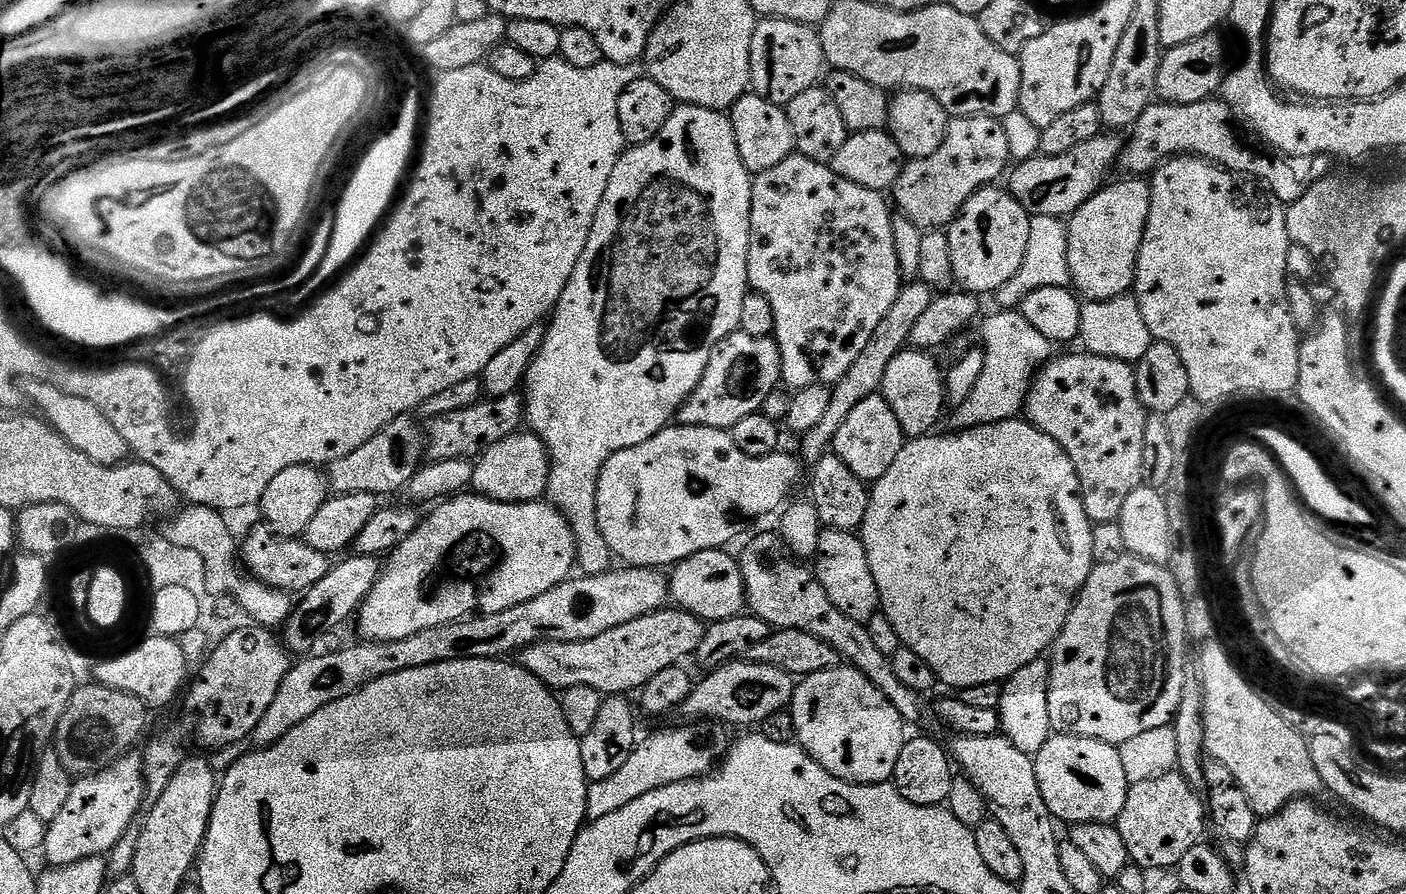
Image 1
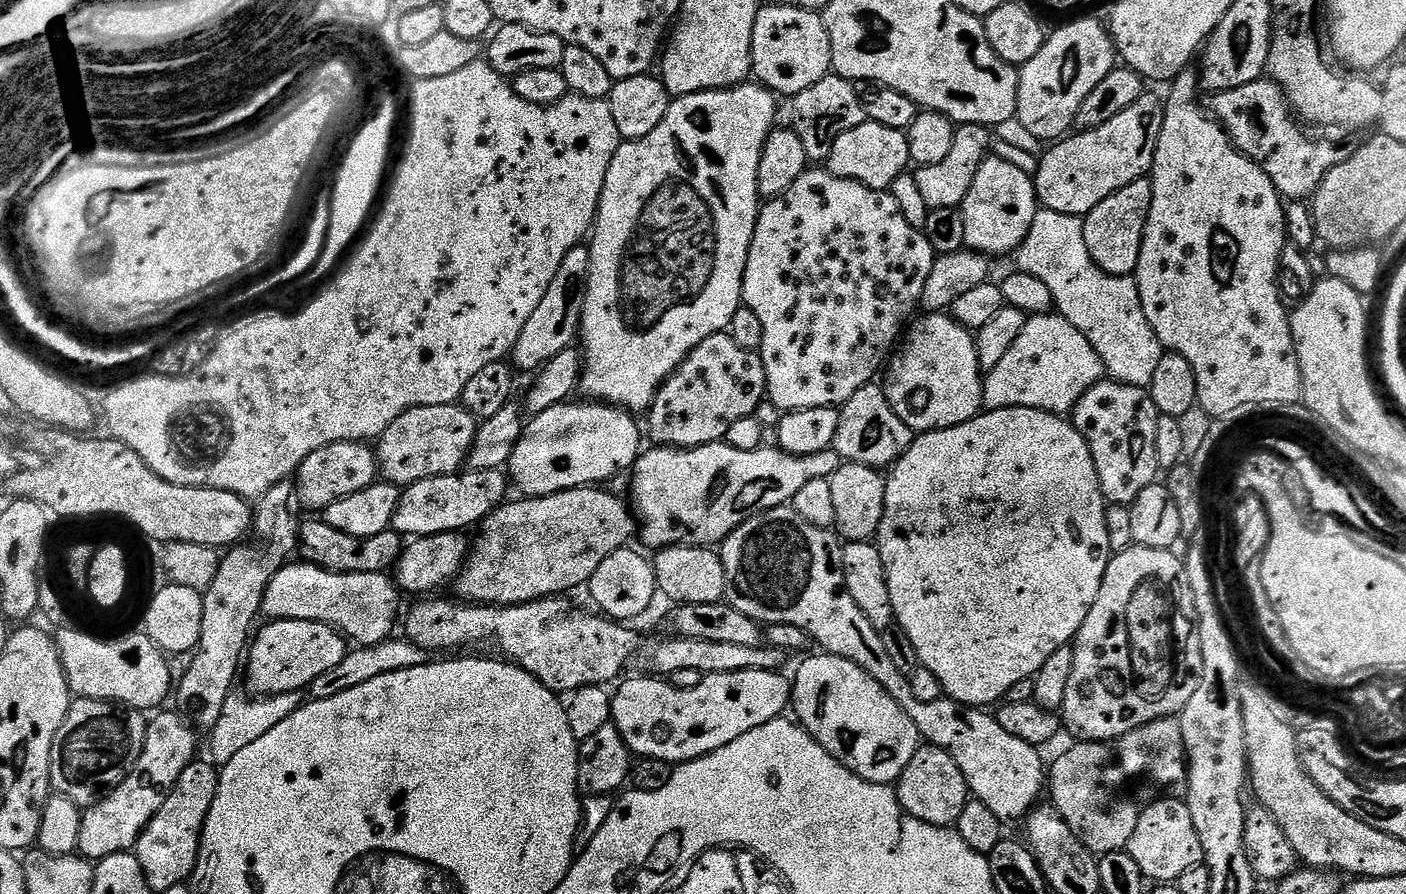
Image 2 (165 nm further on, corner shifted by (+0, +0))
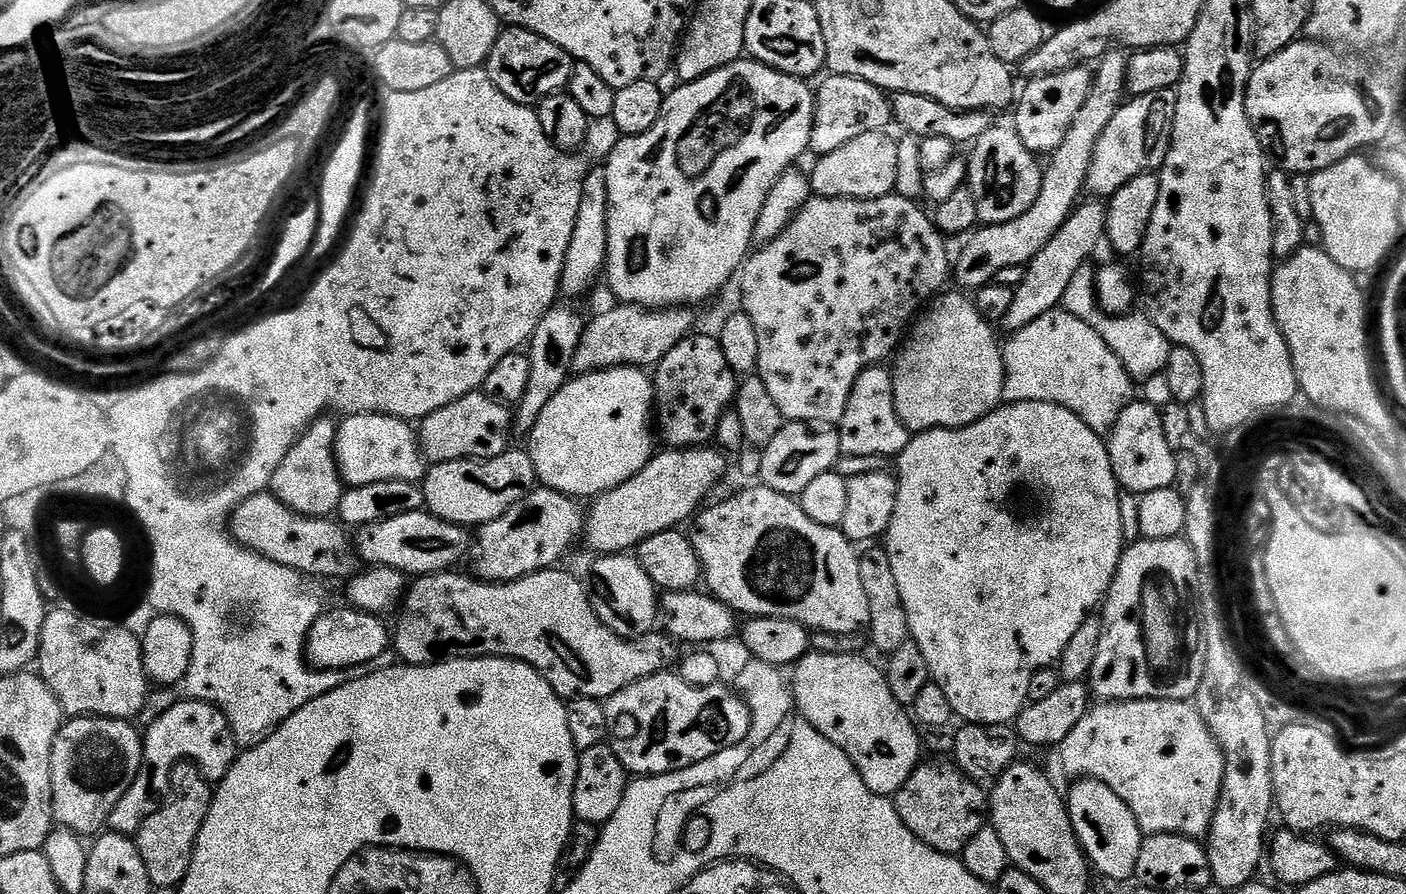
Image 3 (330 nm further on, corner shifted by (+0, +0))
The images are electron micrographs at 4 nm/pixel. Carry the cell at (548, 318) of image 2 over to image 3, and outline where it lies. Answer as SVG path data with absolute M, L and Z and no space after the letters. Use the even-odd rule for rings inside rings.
M600 164L585 173L582 203L579 207L578 222L575 223L574 237L566 252L563 274L560 276L560 292L566 296L580 296L594 284L603 273L608 257L608 169Z

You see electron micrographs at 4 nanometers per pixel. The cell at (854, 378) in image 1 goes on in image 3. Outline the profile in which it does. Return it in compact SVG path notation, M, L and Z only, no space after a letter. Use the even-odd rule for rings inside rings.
M1116 50L1109 51L1099 61L1100 69L1095 69L1092 89L1082 110L1078 110L1078 118L1074 118L1066 138L1062 138L1062 146L1058 146L1056 151L1051 153L1052 165L1044 168L1042 190L1034 206L1030 206L1026 214L1010 222L980 226L971 233L967 241L969 244L960 252L960 261L957 264L955 261L954 264L954 280L962 287L979 290L995 281L998 270L1027 266L1046 246L1046 242L1050 242L1050 238L1054 238L1057 230L1068 221L1081 199L1080 191L1083 193L1088 183L1088 171L1092 165L1098 138L1102 138L1106 126L1110 126L1110 118L1114 118L1116 109L1126 96L1124 79L1128 61L1119 54L1121 55Z

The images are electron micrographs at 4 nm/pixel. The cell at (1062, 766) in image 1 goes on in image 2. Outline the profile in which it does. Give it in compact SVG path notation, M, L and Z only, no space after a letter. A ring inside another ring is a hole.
M1076 742L1069 752L1064 752L1050 764L1050 796L1060 817L1070 826L1075 836L1097 857L1108 852L1123 852L1130 838L1134 838L1137 805L1124 800L1120 808L1096 808L1108 796L1108 784L1122 780L1122 772L1114 766L1114 756L1107 752L1100 742ZM1113 764L1113 768L1112 768Z

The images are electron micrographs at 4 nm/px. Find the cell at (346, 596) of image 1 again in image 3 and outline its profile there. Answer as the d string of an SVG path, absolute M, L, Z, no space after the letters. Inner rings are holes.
M538 486L502 518L479 525L480 549L476 552L475 579L485 584L509 584L536 572L555 569L556 564L586 532L586 508L579 499L553 488Z

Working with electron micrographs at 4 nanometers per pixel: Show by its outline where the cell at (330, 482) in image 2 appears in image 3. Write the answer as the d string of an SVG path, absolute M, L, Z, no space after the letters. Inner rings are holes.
M353 412L339 421L336 430L336 465L345 485L354 488L391 480L420 484L426 471L426 457L417 429L409 421L373 412Z

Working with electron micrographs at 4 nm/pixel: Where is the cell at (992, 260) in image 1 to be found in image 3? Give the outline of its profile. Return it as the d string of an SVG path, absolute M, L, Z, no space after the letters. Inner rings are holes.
M993 126L974 141L972 156L967 157L967 187L972 189L974 202L978 202L978 221L981 225L1005 224L1030 210L1040 196L1044 181L1044 168L1034 153L1018 138L1015 127Z

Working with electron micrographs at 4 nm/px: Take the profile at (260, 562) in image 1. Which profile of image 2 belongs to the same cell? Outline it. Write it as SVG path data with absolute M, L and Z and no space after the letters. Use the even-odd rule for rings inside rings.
M323 518L308 521L305 519L300 527L298 548L302 556L304 552L303 559L307 563L317 564L328 572L341 572L342 574L387 573L400 559L402 537L399 532L389 530L382 534L374 534L374 538L353 538L350 534L342 534L342 530L334 530L334 526L330 526Z

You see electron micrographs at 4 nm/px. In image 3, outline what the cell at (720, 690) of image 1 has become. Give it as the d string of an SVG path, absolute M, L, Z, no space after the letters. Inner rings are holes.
M669 670L639 680L636 684L626 686L618 694L608 697L604 704L608 735L624 771L640 778L665 776L667 772L688 768L742 743L752 725L752 711L737 693L735 696L730 689L724 687L723 683L719 683L709 688L695 688L682 682L682 678L675 671Z

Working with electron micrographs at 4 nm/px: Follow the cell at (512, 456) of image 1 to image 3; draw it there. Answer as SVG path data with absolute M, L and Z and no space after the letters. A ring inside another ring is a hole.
M606 368L603 372L576 374L546 402L546 410L538 418L527 437L526 451L532 457L536 479L545 488L553 488L573 498L595 498L622 482L634 478L652 459L654 436L654 380L642 368Z

